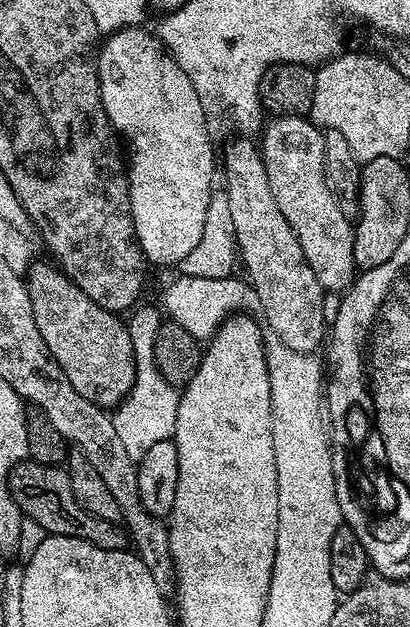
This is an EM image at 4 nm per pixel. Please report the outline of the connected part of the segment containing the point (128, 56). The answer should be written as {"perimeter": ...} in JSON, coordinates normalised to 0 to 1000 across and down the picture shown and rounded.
{"perimeter":[[[307,41],[273,53],[244,72],[237,116],[251,175],[310,238],[334,391],[366,423],[412,427],[459,413],[495,380],[505,329],[524,300],[520,230],[500,193],[502,167],[466,137],[466,124],[446,118],[390,62],[349,46]]]}

